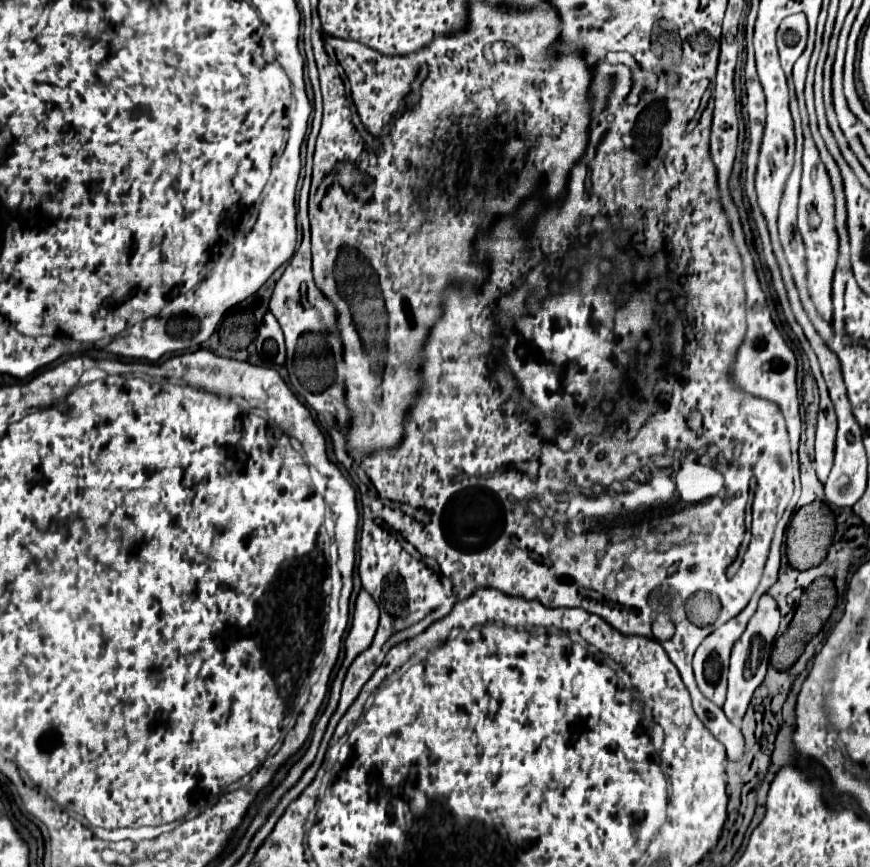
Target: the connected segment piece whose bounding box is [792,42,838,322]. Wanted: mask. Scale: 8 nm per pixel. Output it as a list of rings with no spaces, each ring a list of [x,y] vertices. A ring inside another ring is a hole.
[[[808,42],[808,48],[804,50],[804,56],[800,56],[794,64],[794,84],[796,84],[796,96],[800,104],[800,116],[802,116],[802,130],[804,130],[804,172],[802,172],[802,190],[800,190],[800,208],[798,208],[798,222],[800,222],[800,232],[806,244],[806,258],[808,258],[808,290],[812,296],[812,302],[816,310],[830,322],[832,320],[832,302],[830,302],[830,286],[832,286],[832,274],[838,262],[838,232],[834,226],[834,194],[832,194],[832,184],[830,176],[820,160],[818,148],[812,140],[810,128],[808,128],[808,114],[804,106],[804,78],[808,70],[812,54],[812,42]]]

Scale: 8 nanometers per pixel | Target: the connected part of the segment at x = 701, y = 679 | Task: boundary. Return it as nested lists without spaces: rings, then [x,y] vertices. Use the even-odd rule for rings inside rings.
[[[770,556],[770,560],[766,562],[766,568],[764,568],[764,578],[762,578],[758,590],[754,592],[752,600],[748,602],[748,606],[746,606],[738,616],[734,616],[732,620],[728,620],[728,622],[722,624],[720,628],[716,628],[710,636],[706,636],[704,642],[698,646],[698,650],[696,650],[696,654],[694,654],[692,666],[694,666],[694,676],[696,676],[696,682],[698,682],[698,688],[700,688],[700,692],[702,692],[708,700],[712,700],[712,702],[718,704],[718,706],[722,706],[724,700],[726,700],[726,676],[728,676],[728,656],[730,656],[730,648],[732,648],[732,644],[742,636],[742,632],[744,632],[748,620],[754,616],[760,596],[778,580],[778,568],[780,568],[780,556]]]

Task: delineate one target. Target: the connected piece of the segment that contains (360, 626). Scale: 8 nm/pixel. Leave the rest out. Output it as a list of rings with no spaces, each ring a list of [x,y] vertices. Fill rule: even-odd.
[[[360,590],[358,598],[356,598],[356,604],[354,604],[354,616],[352,616],[352,626],[350,626],[350,632],[344,640],[344,646],[346,646],[346,656],[344,656],[344,664],[342,664],[342,672],[350,666],[350,662],[370,646],[372,638],[374,638],[374,632],[378,628],[378,616],[380,616],[380,610],[374,602],[374,598],[366,592],[366,590]]]

